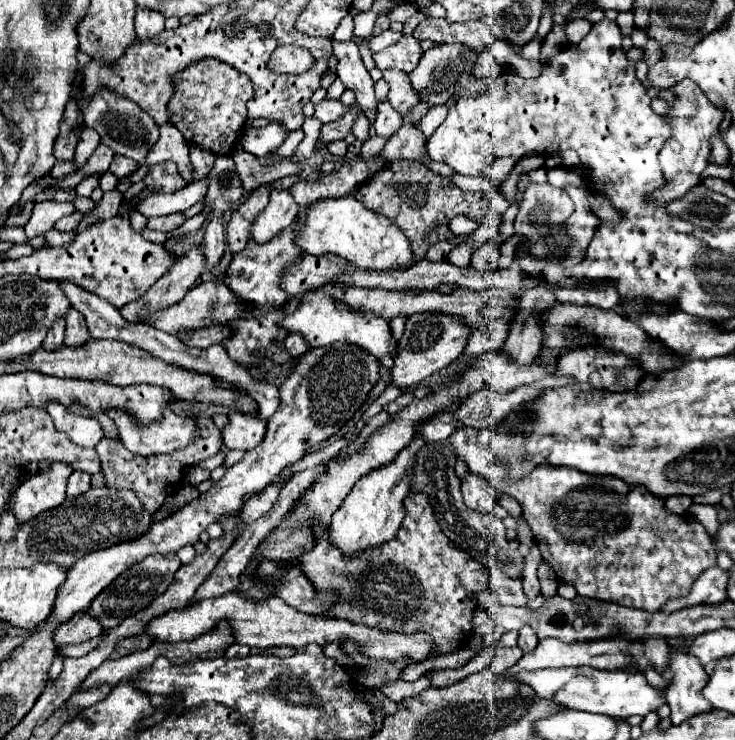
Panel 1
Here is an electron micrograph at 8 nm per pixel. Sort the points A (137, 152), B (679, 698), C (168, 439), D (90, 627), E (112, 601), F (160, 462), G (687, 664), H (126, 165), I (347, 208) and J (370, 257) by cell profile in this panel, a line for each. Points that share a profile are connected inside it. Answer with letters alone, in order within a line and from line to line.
A
B G
C
D
E
F
H
I J

